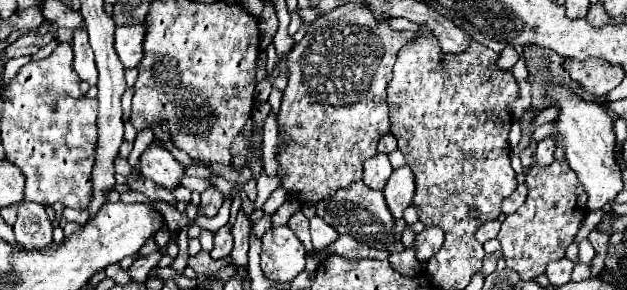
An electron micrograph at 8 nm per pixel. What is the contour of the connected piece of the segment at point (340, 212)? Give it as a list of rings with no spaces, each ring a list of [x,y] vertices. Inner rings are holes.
[[[356,181],[348,189],[338,189],[332,197],[326,197],[324,201],[320,201],[316,205],[316,213],[328,225],[332,225],[340,235],[348,233],[358,243],[364,243],[364,245],[370,245],[376,249],[388,249],[390,245],[394,245],[398,241],[396,233],[394,233],[394,217],[386,209],[386,201],[384,201],[382,193],[368,189],[364,185],[364,181]]]

